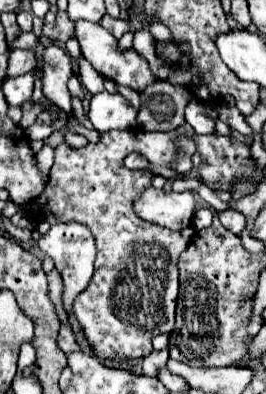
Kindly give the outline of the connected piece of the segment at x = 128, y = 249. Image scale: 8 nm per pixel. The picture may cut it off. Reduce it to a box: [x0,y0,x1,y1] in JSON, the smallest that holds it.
[26,124,194,362]

